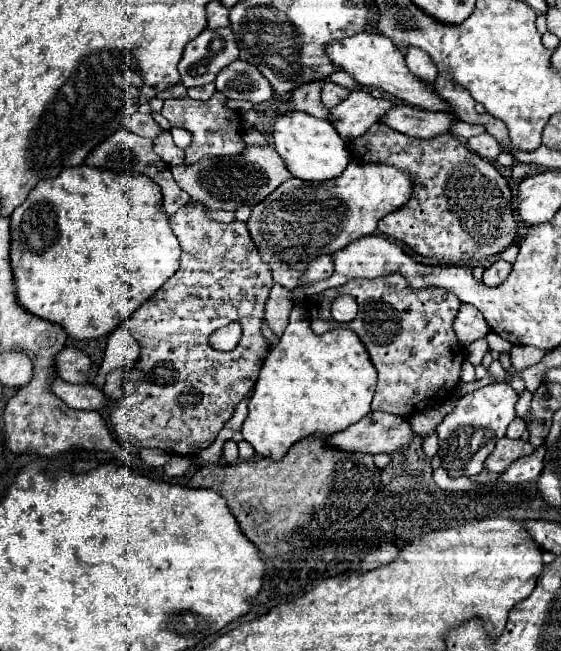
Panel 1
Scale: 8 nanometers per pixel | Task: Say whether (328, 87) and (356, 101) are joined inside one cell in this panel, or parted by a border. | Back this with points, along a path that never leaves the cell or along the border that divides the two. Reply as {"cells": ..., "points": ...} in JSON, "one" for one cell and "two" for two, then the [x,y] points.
{"cells":"two","points":[[329,109],[334,108],[337,104],[343,102],[343,100],[345,100],[345,98],[350,94],[350,91]]}

